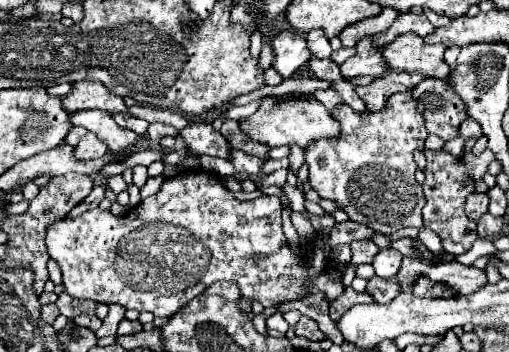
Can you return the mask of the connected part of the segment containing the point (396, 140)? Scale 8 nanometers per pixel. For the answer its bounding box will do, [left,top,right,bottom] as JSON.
[305,93,427,235]

